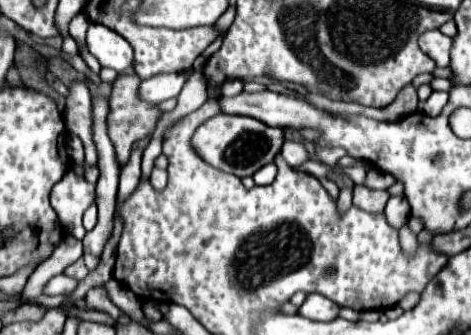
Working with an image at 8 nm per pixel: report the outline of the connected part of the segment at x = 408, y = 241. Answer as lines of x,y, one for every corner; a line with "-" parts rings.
405,224
401,230
399,230
399,240
401,240
401,248
405,254
413,254
415,248
417,248
417,234
411,232
409,224

